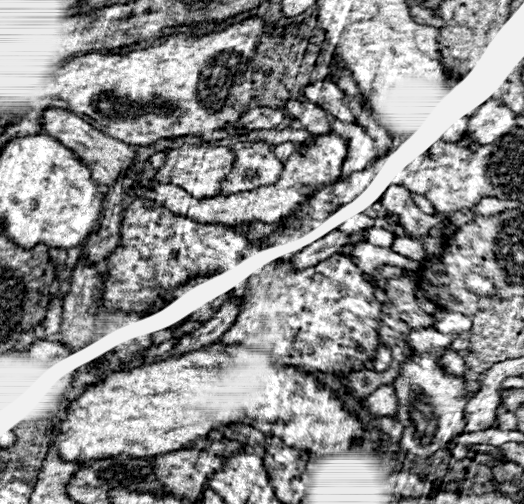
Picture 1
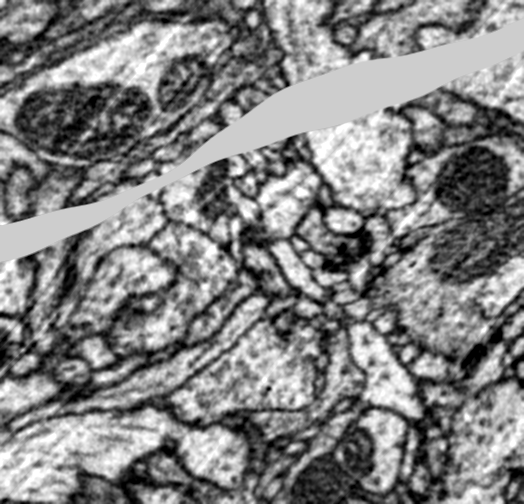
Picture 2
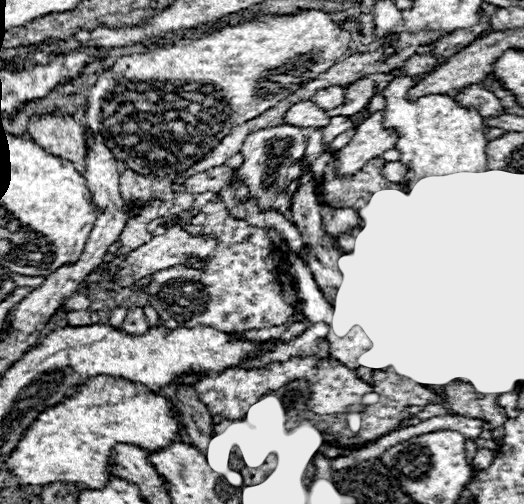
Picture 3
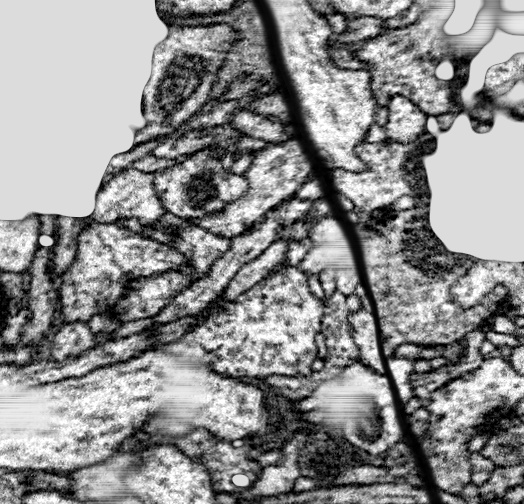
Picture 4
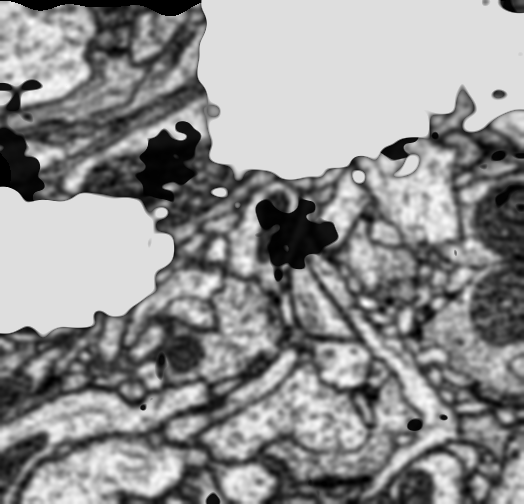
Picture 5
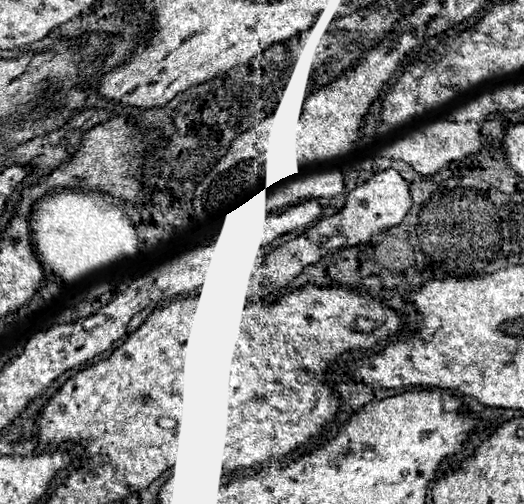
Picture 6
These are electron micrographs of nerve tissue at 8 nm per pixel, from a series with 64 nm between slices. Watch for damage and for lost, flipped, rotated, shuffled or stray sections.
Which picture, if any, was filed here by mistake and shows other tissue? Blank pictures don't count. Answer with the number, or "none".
6

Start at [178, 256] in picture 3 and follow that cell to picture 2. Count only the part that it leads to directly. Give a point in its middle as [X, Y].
[135, 219]

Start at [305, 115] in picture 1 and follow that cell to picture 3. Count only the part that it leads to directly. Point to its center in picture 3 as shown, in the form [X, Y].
[304, 114]

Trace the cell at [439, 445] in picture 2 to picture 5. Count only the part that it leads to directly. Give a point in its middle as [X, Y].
[493, 471]

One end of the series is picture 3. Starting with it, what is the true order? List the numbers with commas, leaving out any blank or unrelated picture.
3, 5, 2, 4, 1

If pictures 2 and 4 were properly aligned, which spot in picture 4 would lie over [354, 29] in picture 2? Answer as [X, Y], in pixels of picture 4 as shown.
[342, 54]

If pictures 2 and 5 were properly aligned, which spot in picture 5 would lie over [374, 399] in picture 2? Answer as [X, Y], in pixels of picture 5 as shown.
[429, 437]

